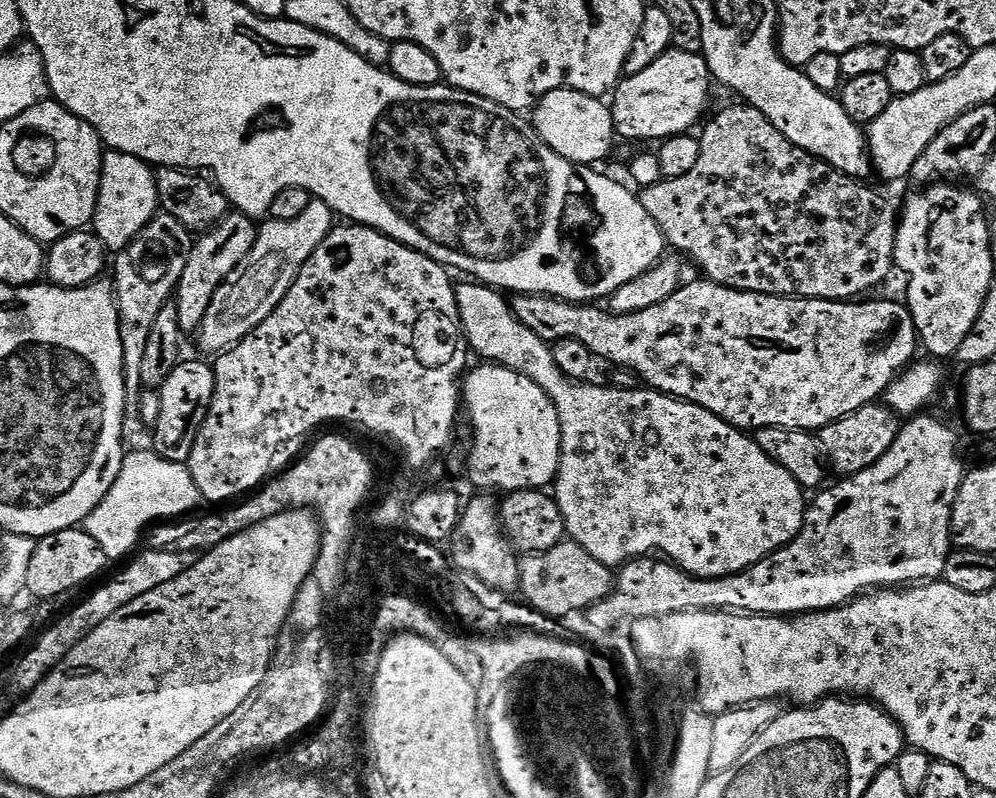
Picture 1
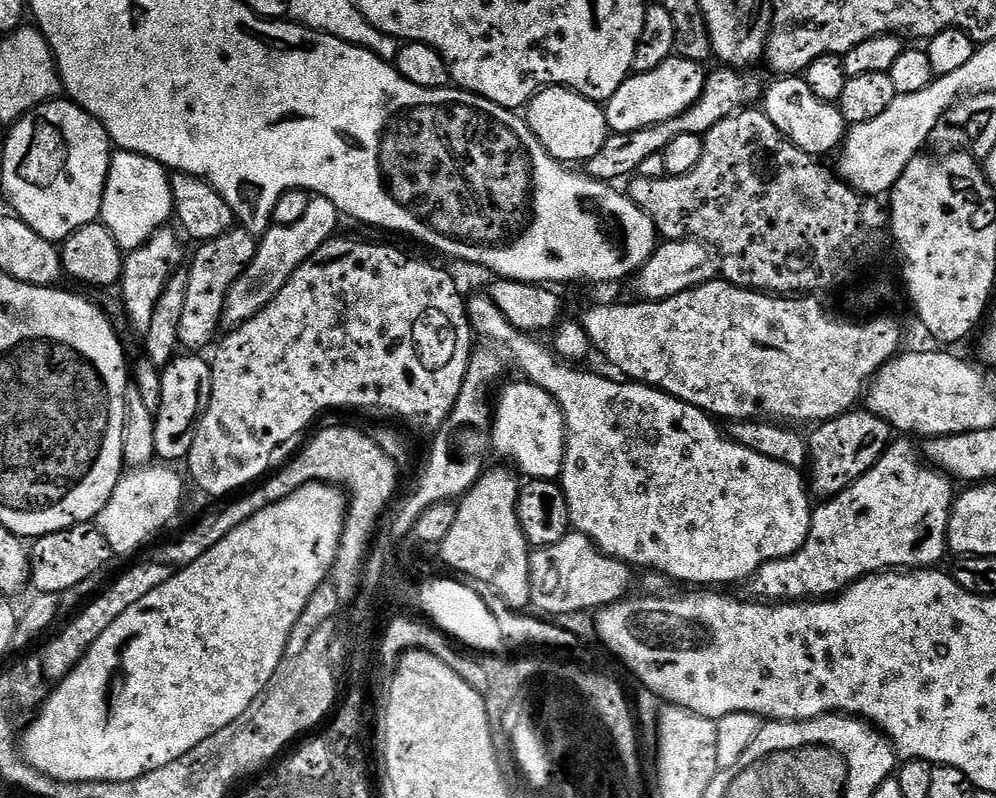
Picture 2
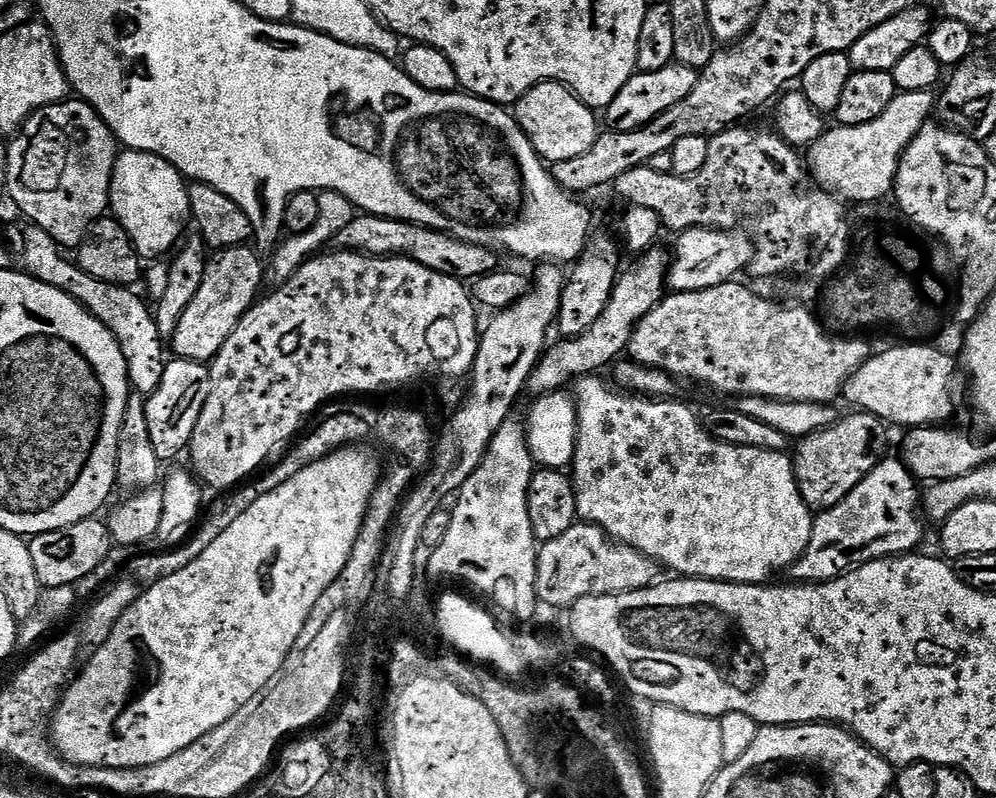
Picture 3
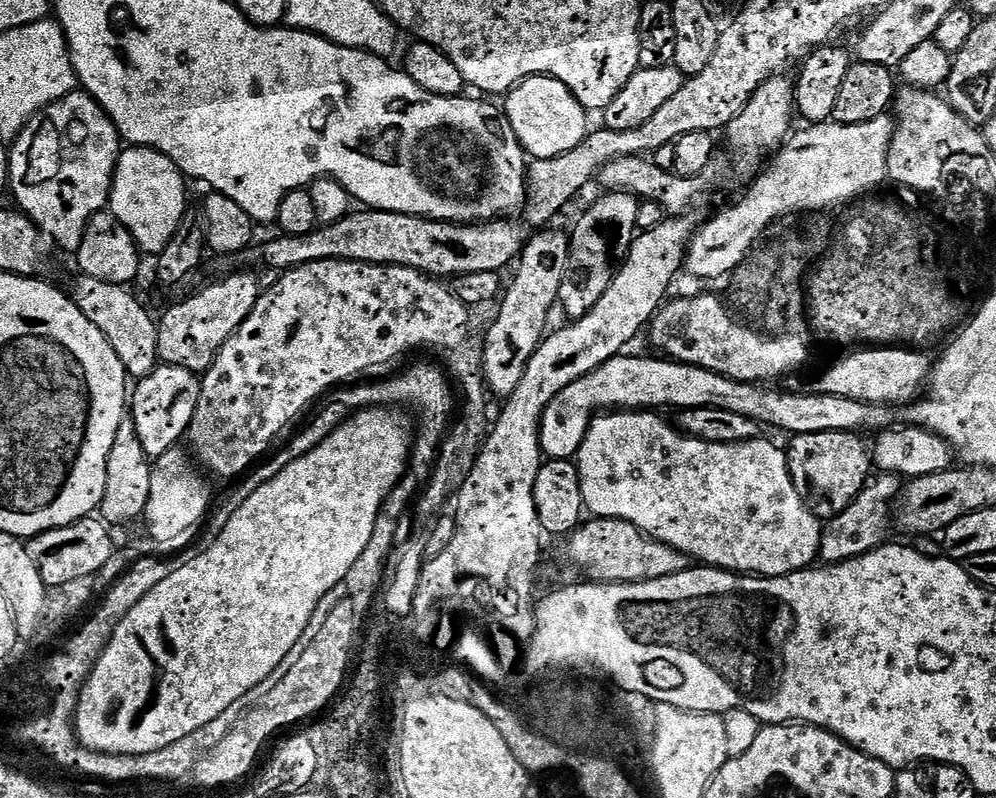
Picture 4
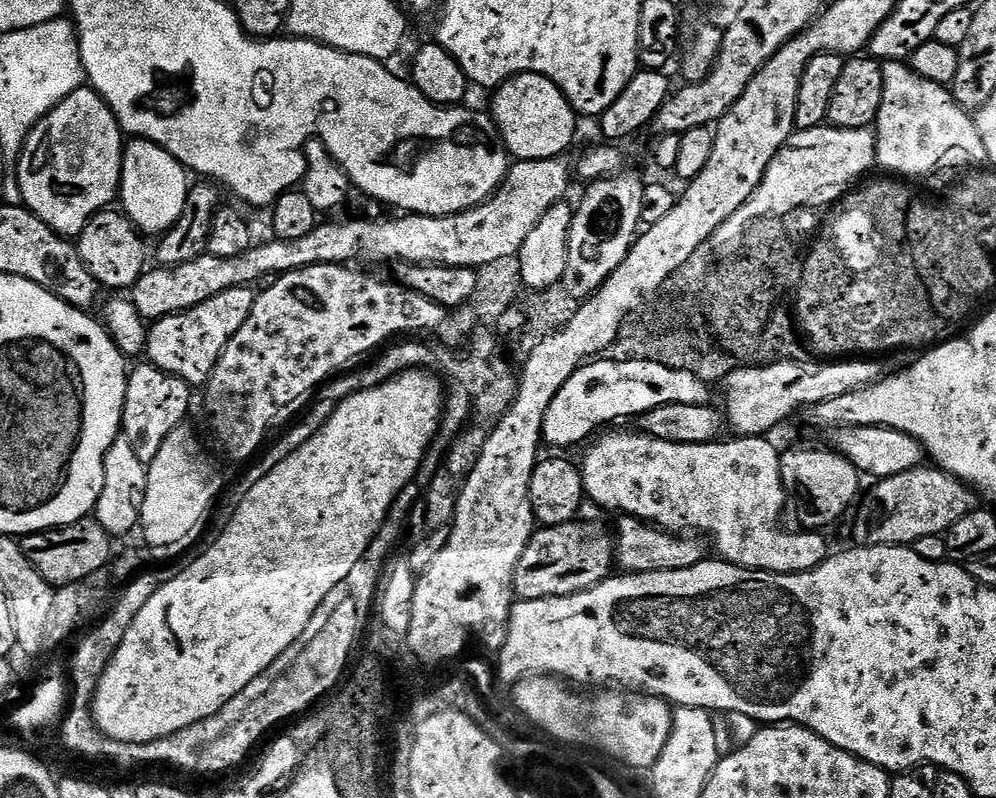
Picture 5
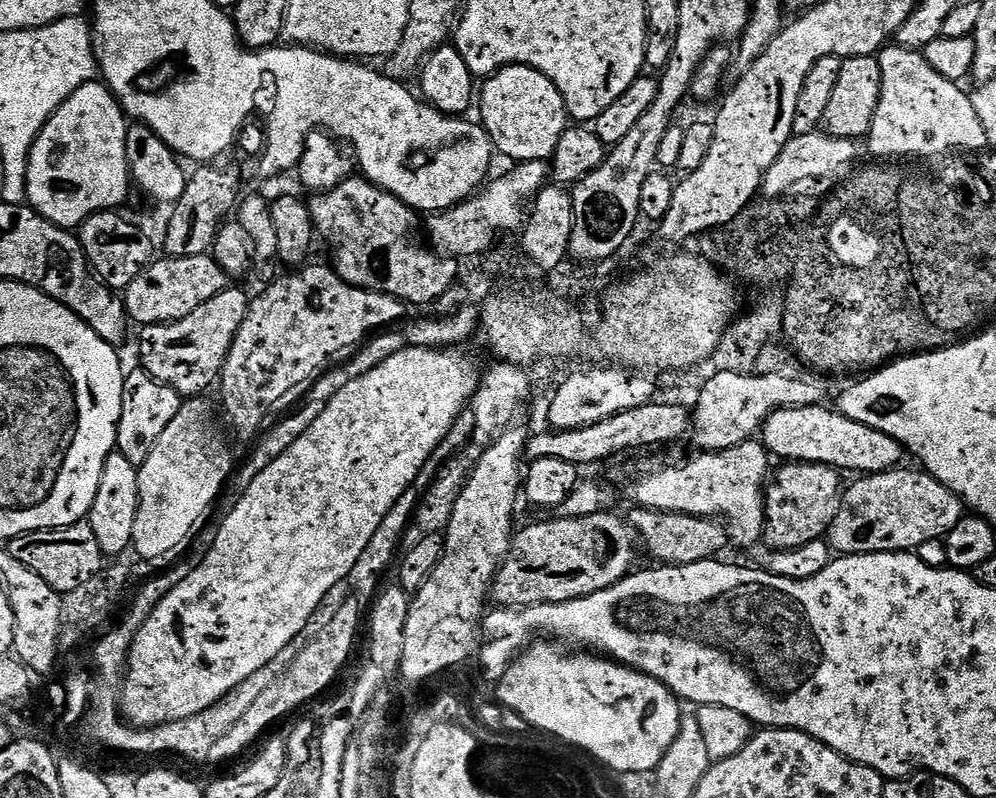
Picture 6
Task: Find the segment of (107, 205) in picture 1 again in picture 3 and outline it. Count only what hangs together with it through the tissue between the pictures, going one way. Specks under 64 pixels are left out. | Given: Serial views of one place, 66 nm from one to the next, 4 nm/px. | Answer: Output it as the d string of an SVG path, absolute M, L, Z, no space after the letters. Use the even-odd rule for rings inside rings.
M124 150L117 155L116 165L112 171L110 212L116 221L124 227L126 234L141 253L168 251L171 253L181 239L179 236L180 231L184 228L184 219L187 221L190 216L189 208L188 184L185 177L181 176L180 171L173 164L149 152Z

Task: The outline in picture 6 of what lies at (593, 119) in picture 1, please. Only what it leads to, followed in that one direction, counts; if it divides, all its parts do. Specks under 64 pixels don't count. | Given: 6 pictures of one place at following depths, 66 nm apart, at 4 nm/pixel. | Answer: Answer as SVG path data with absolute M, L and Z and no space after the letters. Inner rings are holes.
M511 64L483 81L484 89L478 92L478 108L484 129L492 139L497 153L509 156L512 162L525 160L551 161L558 146L558 138L570 126L570 117L562 102L562 94L538 70L521 64Z

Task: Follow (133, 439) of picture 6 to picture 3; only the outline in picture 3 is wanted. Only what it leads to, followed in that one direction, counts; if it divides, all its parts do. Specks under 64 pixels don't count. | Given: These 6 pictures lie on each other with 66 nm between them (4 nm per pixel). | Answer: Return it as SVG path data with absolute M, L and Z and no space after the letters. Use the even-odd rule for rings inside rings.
M172 358L167 361L165 374L158 388L146 396L144 401L147 429L157 458L161 462L184 456L192 440L194 426L198 426L198 414L206 406L210 390L209 365L199 360Z

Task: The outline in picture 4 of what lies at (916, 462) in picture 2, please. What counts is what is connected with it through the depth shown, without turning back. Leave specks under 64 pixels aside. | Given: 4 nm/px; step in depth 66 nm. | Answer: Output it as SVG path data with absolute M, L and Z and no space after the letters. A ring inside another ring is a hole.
M880 474L877 477L877 480L876 477L869 479L863 491L854 498L854 502L850 502L850 506L846 506L842 514L832 517L823 525L819 559L825 565L840 564L843 560L860 556L883 543L893 504L902 491L902 480L901 477L891 474Z

